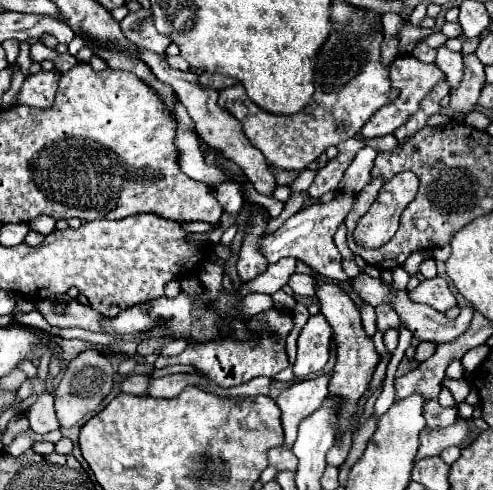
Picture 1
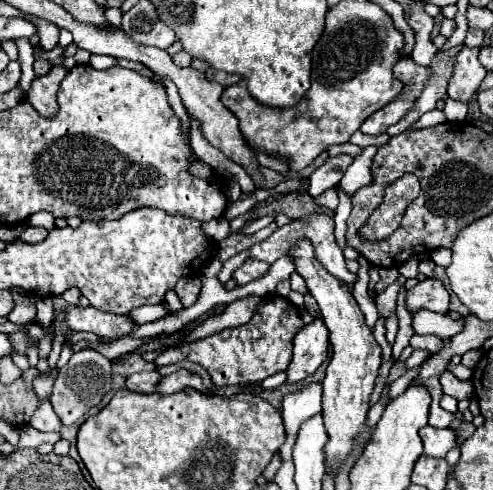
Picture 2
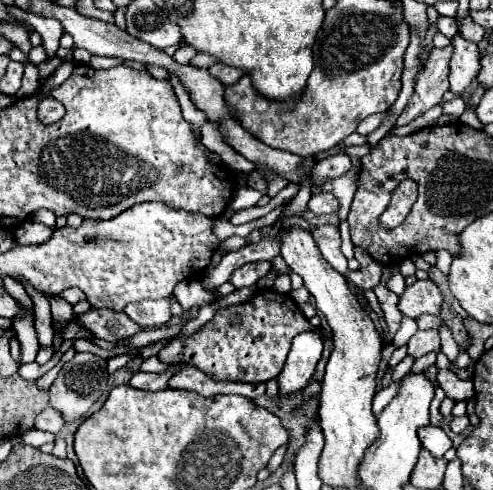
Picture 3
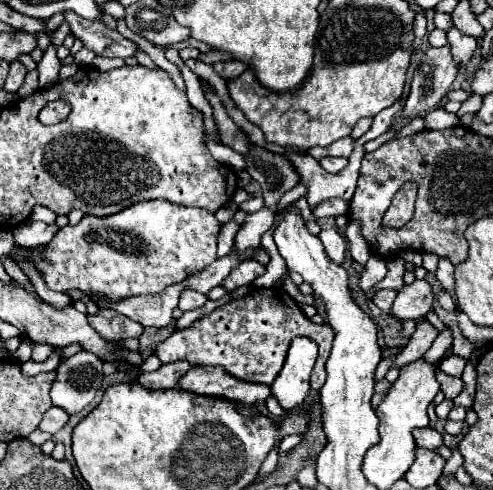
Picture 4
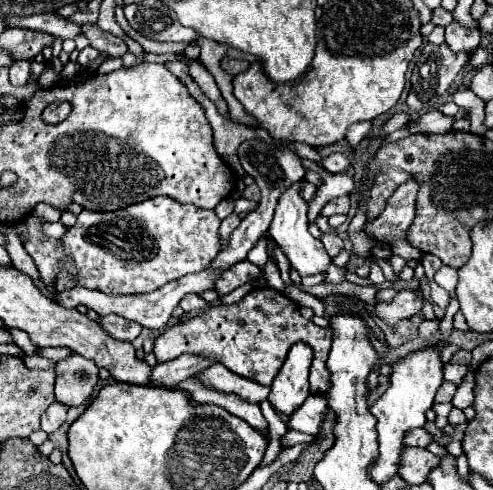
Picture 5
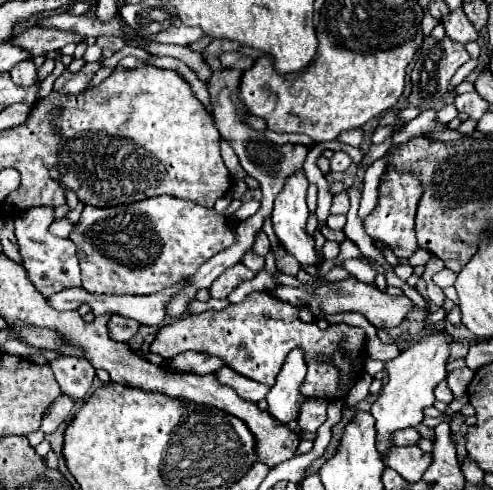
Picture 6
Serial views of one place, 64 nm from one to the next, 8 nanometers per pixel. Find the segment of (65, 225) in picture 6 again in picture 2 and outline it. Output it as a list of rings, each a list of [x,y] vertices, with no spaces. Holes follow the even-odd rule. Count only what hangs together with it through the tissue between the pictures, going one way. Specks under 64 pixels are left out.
[[[28,226],[28,228],[26,228],[26,232],[20,236],[20,240],[22,240],[22,242],[26,242],[26,244],[40,244],[40,242],[44,242],[44,240],[46,240],[46,236],[48,236],[48,232],[46,232],[46,230]]]

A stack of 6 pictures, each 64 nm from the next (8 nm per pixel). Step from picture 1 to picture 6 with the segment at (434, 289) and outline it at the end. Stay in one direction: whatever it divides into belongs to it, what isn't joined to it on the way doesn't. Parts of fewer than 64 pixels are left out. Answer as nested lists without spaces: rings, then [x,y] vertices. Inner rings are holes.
[[[348,278],[348,280],[342,280],[342,282],[332,282],[332,286],[326,286],[326,284],[320,284],[316,294],[308,294],[300,288],[292,288],[292,286],[284,286],[280,284],[278,288],[272,290],[272,294],[284,302],[290,302],[294,306],[310,306],[312,314],[316,316],[318,310],[324,310],[326,314],[336,314],[336,312],[360,312],[364,314],[370,324],[374,324],[376,328],[392,328],[392,326],[398,326],[406,314],[414,308],[414,302],[406,296],[406,294],[400,294],[400,296],[388,296],[384,292],[380,292],[378,288],[372,288],[370,284],[364,284],[356,278]]]

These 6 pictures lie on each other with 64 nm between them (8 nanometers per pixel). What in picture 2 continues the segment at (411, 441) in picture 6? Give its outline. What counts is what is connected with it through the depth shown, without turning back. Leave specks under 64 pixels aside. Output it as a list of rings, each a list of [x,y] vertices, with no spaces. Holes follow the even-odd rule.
[[[424,426],[420,430],[422,442],[424,442],[424,456],[434,456],[434,458],[444,458],[444,454],[458,446],[458,434],[454,428],[432,428]]]

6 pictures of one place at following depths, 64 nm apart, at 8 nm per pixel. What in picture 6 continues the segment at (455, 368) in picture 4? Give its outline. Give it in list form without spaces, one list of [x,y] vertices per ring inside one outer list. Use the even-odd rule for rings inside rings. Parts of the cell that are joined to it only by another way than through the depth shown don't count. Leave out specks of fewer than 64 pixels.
[[[460,368],[460,370],[450,372],[450,374],[446,376],[446,382],[448,382],[452,394],[454,394],[454,396],[462,396],[462,394],[466,392],[472,376],[474,376],[474,372],[472,372],[470,368]]]

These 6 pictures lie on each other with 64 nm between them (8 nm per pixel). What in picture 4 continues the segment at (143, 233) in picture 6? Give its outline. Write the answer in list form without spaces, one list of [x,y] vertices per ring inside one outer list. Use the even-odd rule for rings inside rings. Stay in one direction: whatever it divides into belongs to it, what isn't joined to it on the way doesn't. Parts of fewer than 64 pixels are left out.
[[[148,200],[132,204],[130,208],[106,218],[84,216],[80,224],[60,228],[52,242],[46,244],[46,248],[28,250],[28,260],[34,262],[46,286],[54,292],[78,288],[94,300],[118,302],[140,294],[160,294],[168,286],[178,284],[188,276],[204,270],[208,264],[216,260],[218,232],[220,222],[214,218],[214,214],[204,212],[202,208],[186,208],[170,204],[166,200]]]

